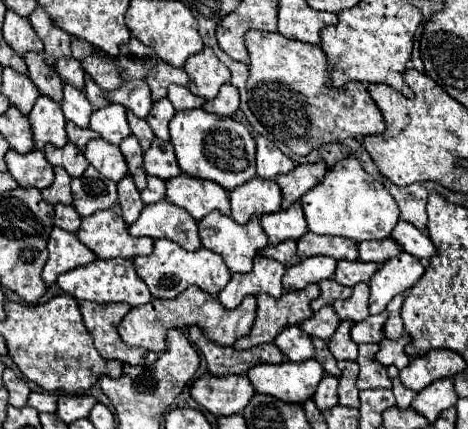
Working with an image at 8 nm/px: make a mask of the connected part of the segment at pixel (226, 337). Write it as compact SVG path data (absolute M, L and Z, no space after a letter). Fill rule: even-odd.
M187 287L175 299L165 299L165 301L153 299L147 305L133 307L127 313L127 317L119 323L119 335L127 345L161 353L165 349L165 333L169 327L199 325L205 331L205 335L209 335L211 341L215 341L219 345L233 345L235 339L247 335L251 331L251 325L255 321L255 311L257 311L257 301L253 295L247 295L239 307L225 309L215 297L203 293L199 287Z

